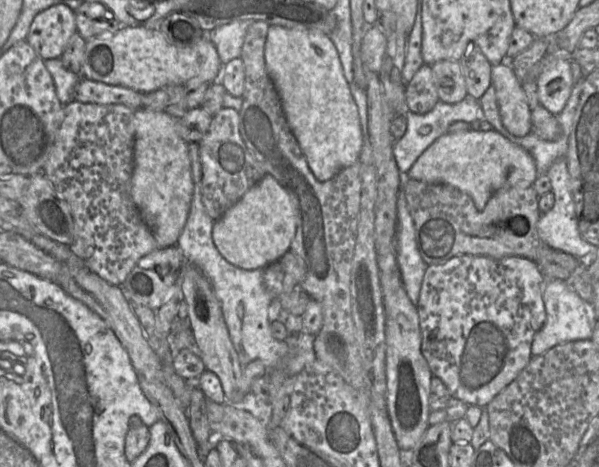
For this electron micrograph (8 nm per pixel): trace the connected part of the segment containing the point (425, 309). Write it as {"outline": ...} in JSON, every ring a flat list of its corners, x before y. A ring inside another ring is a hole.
{"outline":[[458,255,442,264,428,265,416,305,421,331,421,351,432,374,440,378,451,396,468,405,486,407,530,361,534,335,545,323,543,289,546,283,536,262,521,256,495,259]]}

